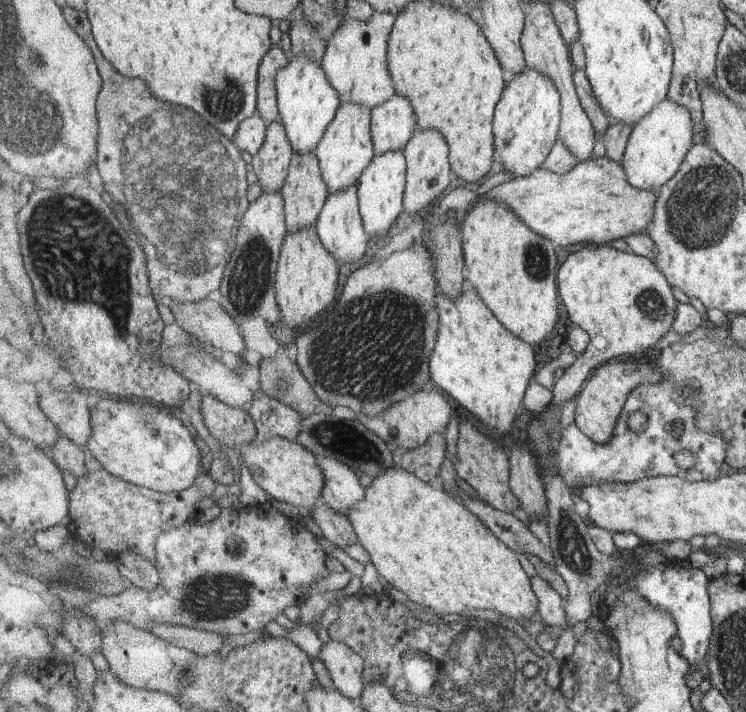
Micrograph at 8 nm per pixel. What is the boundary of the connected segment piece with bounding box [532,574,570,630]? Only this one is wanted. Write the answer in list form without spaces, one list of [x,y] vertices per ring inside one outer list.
[[[537,574],[532,577],[532,586],[540,602],[538,612],[543,624],[551,628],[560,626],[565,630],[570,622],[565,616],[565,610],[561,608],[563,606],[562,596],[551,584]]]

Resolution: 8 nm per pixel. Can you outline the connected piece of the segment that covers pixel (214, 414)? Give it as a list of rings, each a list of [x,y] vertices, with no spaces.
[[[207,392],[202,393],[201,402],[201,414],[204,424],[218,443],[226,444],[228,447],[238,448],[239,444],[249,444],[258,440],[258,428],[250,411],[245,412],[243,409],[230,407],[216,396]]]

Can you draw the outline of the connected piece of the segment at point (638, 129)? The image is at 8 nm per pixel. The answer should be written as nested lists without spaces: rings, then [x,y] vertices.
[[[665,98],[655,110],[646,114],[632,130],[622,164],[632,185],[644,191],[659,193],[682,167],[682,162],[695,145],[696,125],[690,108]]]

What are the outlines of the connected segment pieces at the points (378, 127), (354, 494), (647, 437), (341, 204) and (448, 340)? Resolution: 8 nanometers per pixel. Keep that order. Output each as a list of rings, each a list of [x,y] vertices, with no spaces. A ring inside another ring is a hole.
[[[396,92],[385,103],[372,108],[372,137],[377,155],[389,151],[404,150],[410,140],[413,139],[414,132],[418,128],[418,117],[414,104],[411,104],[411,100],[402,94]]]
[[[318,456],[317,460],[326,476],[326,486],[322,490],[325,502],[348,516],[350,508],[366,495],[359,482],[359,473],[352,466],[339,462],[339,459]]]
[[[661,379],[639,384],[630,394],[627,408],[623,409],[617,420],[613,438],[605,444],[595,442],[579,428],[576,423],[577,398],[567,401],[559,414],[559,430],[562,436],[559,441],[554,440],[554,435],[550,434],[550,429],[544,424],[541,415],[531,421],[523,437],[531,442],[533,450],[539,456],[539,461],[544,461],[547,457],[553,457],[556,460],[556,471],[564,478],[571,490],[607,481],[628,484],[643,480],[645,477],[661,475],[678,476],[693,482],[711,482],[721,477],[721,466],[728,456],[728,440],[719,433],[704,432],[697,428],[695,424],[697,412],[692,406],[695,403],[693,397],[696,392],[691,387],[688,388],[688,392],[688,398],[681,402],[676,397],[677,386],[669,380]],[[639,411],[646,416],[647,426],[644,431],[637,434],[629,428],[629,414]],[[684,448],[691,451],[697,458],[695,466],[687,471],[682,471],[675,462],[675,454]]]
[[[353,185],[346,191],[330,193],[316,227],[323,244],[335,255],[339,266],[361,260],[367,252],[367,246],[372,242],[369,240],[360,212],[358,186]]]
[[[465,280],[463,292],[456,299],[446,296],[438,288],[437,308],[440,325],[435,354],[431,355],[432,380],[448,393],[454,405],[461,405],[477,417],[487,427],[488,433],[495,437],[509,436],[508,432],[514,428],[513,422],[523,408],[527,389],[537,370],[535,348],[500,322],[469,280]]]

